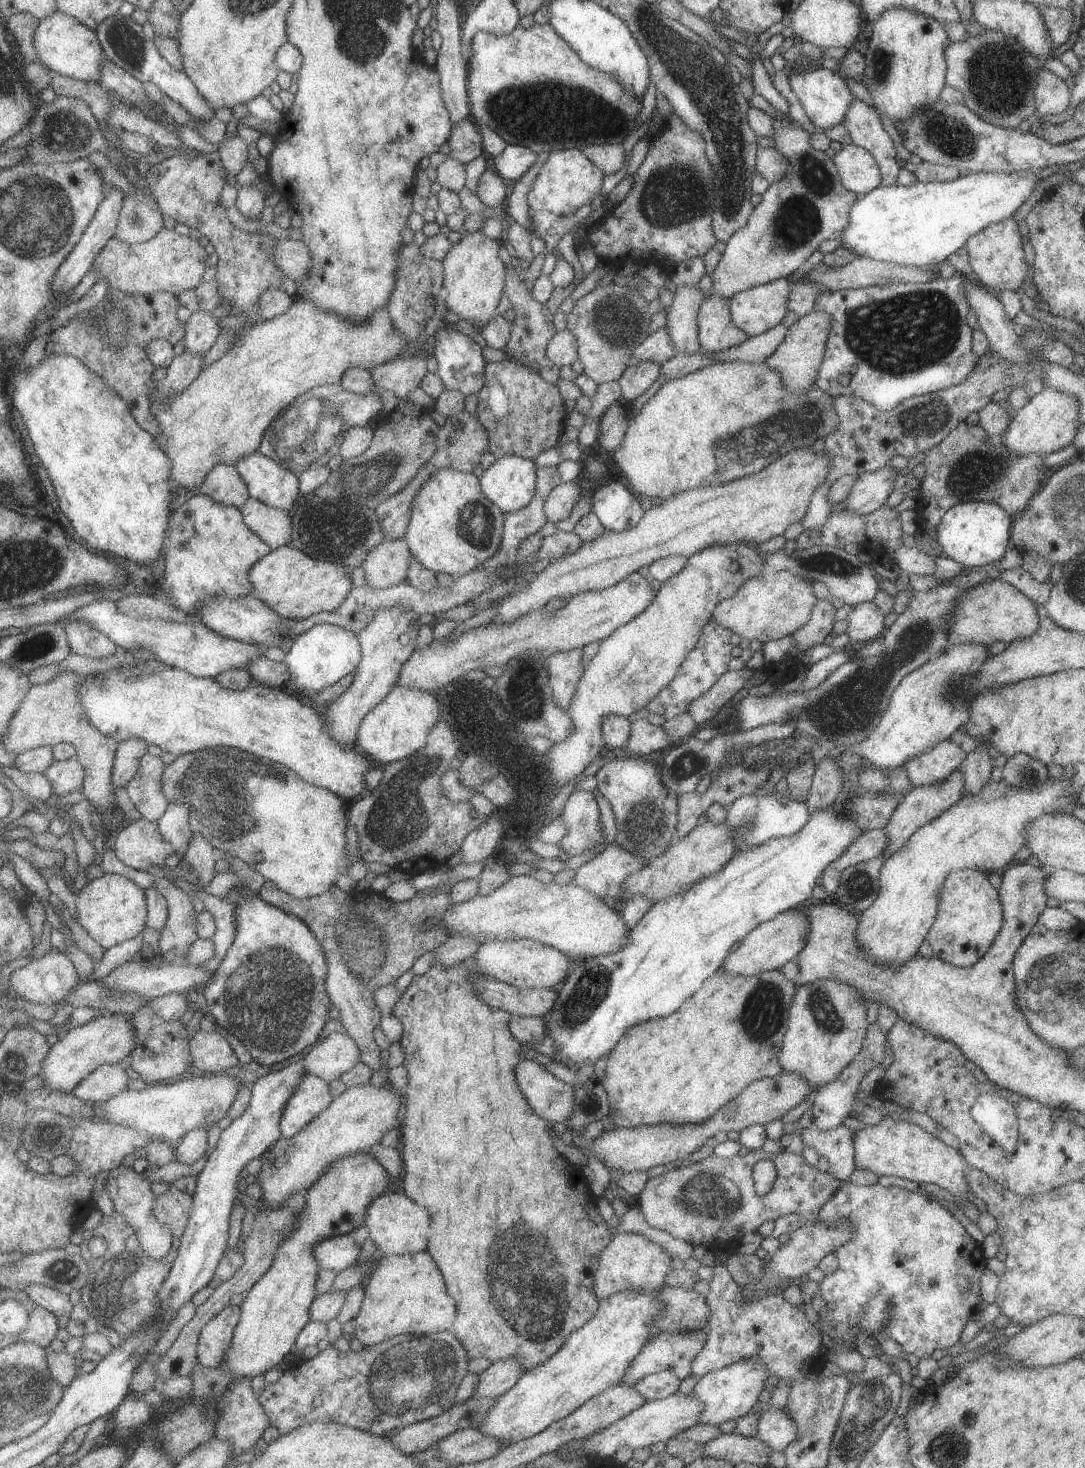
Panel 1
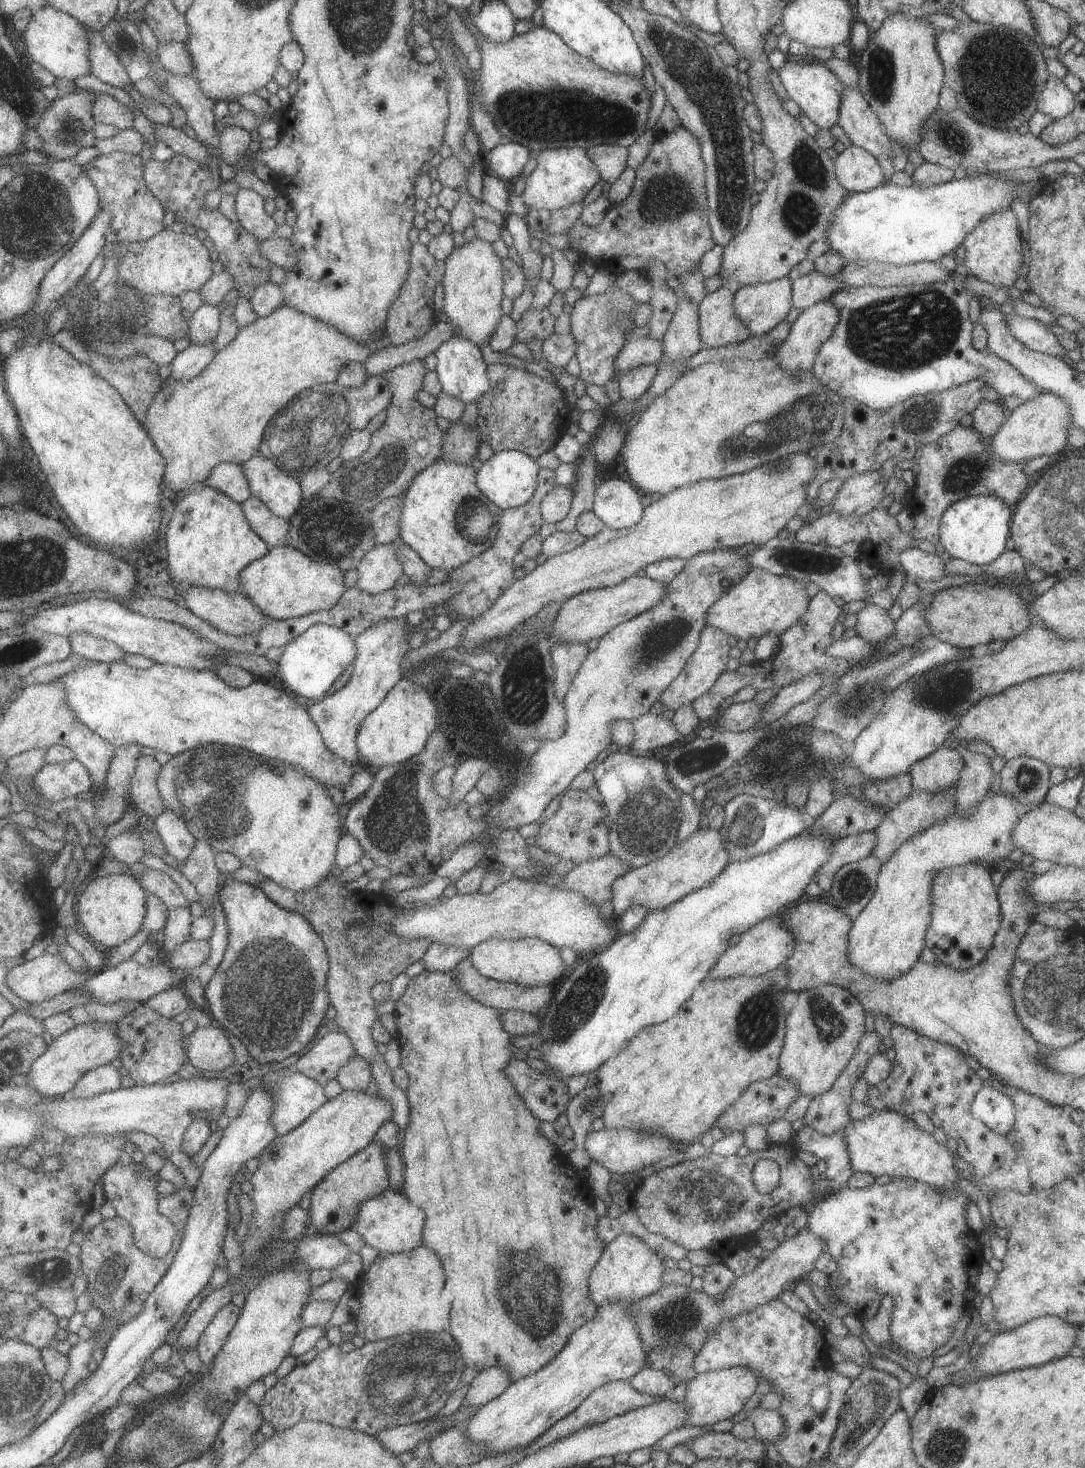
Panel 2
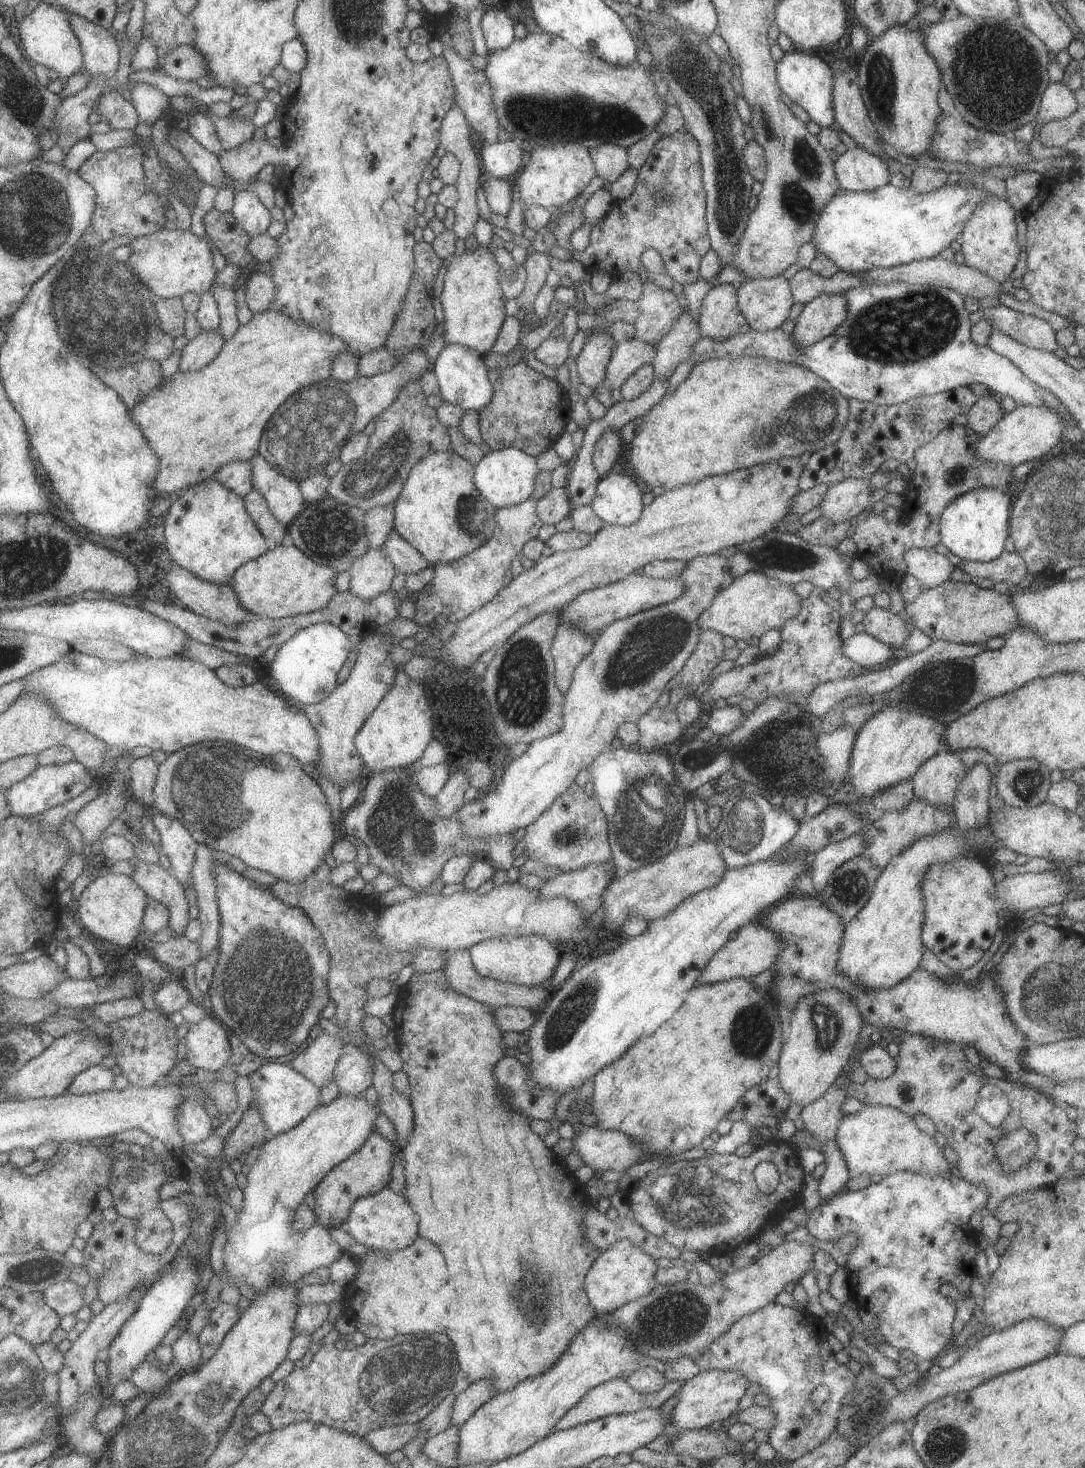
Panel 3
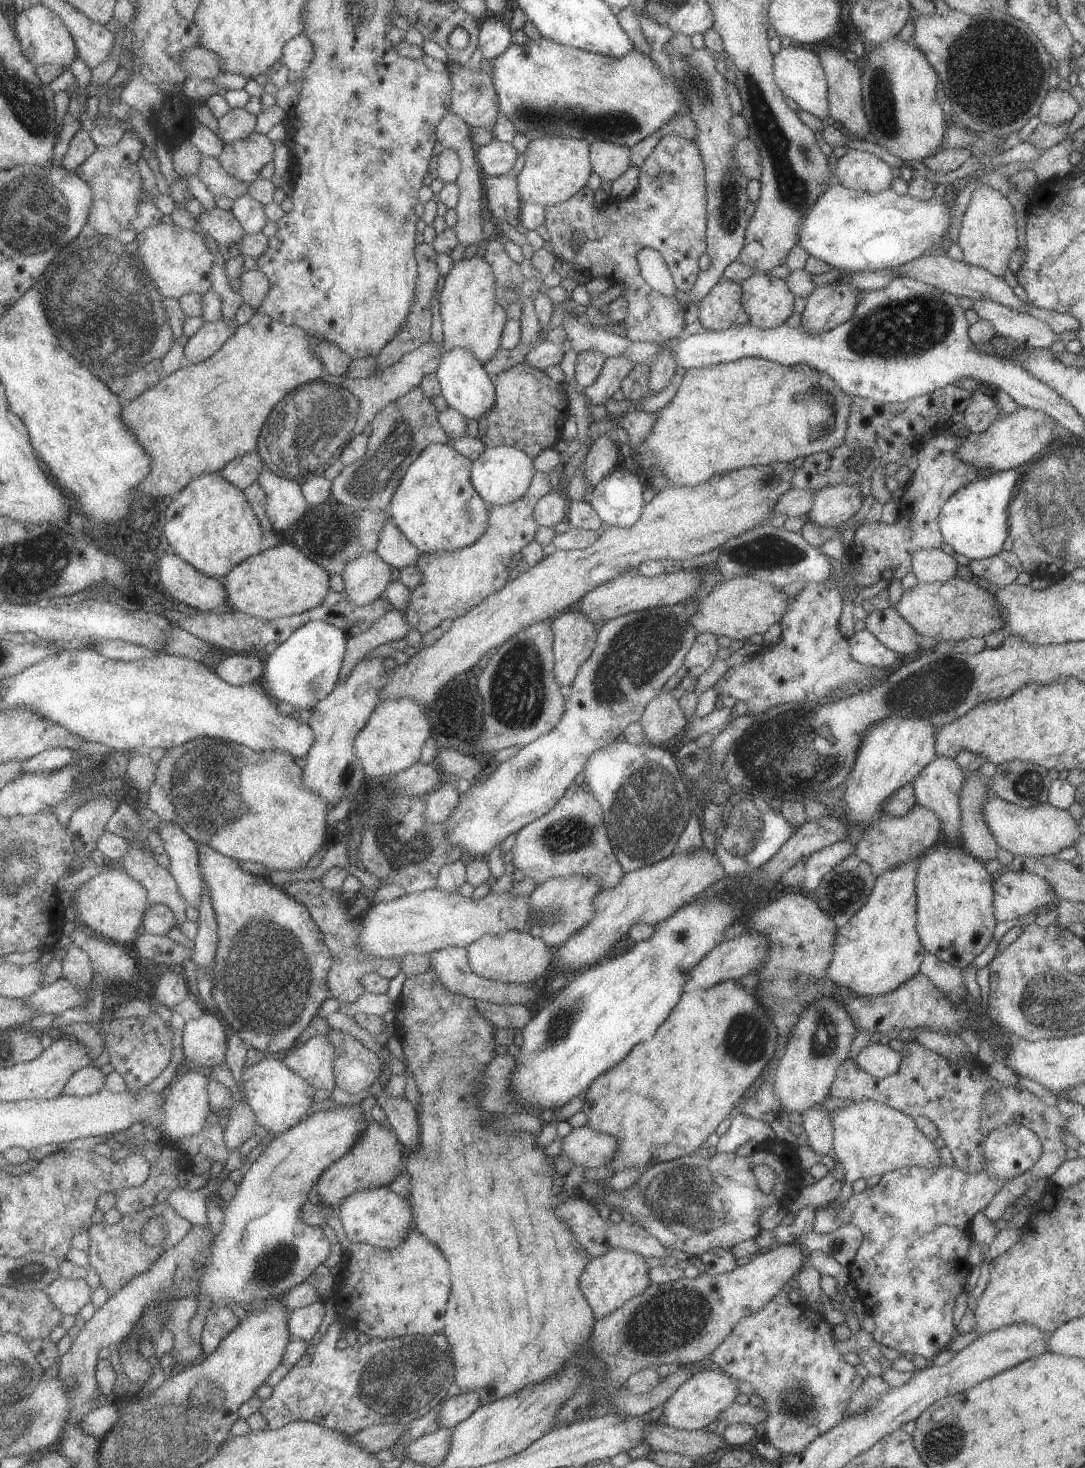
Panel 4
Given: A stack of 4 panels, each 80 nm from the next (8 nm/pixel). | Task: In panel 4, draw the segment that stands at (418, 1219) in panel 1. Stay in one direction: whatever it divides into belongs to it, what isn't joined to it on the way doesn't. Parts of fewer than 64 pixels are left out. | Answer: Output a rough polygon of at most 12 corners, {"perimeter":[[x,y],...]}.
{"perimeter":[[389,1185],[351,1194],[338,1216],[352,1244],[393,1249],[414,1231]]}

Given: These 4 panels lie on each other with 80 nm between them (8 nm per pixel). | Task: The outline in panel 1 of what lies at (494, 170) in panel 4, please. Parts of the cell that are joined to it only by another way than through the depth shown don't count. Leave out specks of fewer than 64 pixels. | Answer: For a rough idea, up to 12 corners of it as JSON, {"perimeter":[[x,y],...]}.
{"perimeter":[[508,144],[490,165],[503,179],[518,180],[537,153]]}

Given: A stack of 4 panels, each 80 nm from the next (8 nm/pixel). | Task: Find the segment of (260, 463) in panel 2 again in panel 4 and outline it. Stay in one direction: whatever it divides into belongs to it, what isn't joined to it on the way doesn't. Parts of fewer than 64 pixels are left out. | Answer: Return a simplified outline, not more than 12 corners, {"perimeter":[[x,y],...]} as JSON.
{"perimeter":[[270,468],[259,483],[276,530],[286,532],[308,510],[295,479]]}

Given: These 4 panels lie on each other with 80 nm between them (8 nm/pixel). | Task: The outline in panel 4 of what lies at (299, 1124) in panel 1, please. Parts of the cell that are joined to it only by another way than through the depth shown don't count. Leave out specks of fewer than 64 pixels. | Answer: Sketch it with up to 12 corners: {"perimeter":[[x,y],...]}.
{"perimeter":[[284,1060],[245,1069],[263,1131],[283,1135],[308,1114],[314,1086]]}

